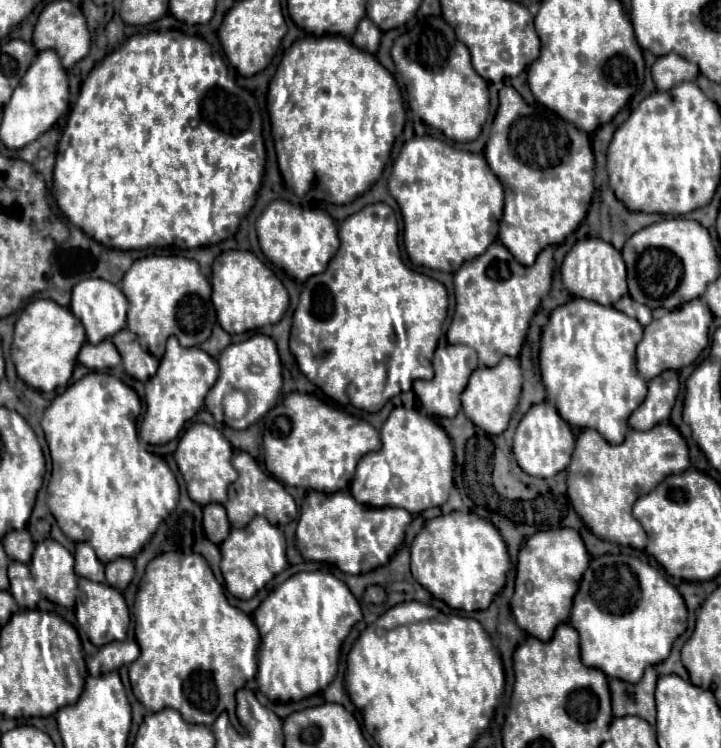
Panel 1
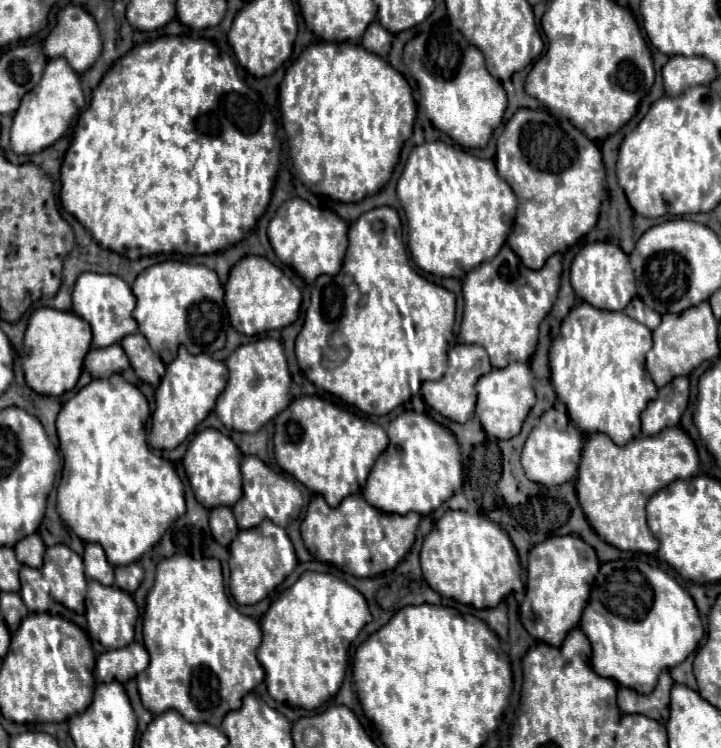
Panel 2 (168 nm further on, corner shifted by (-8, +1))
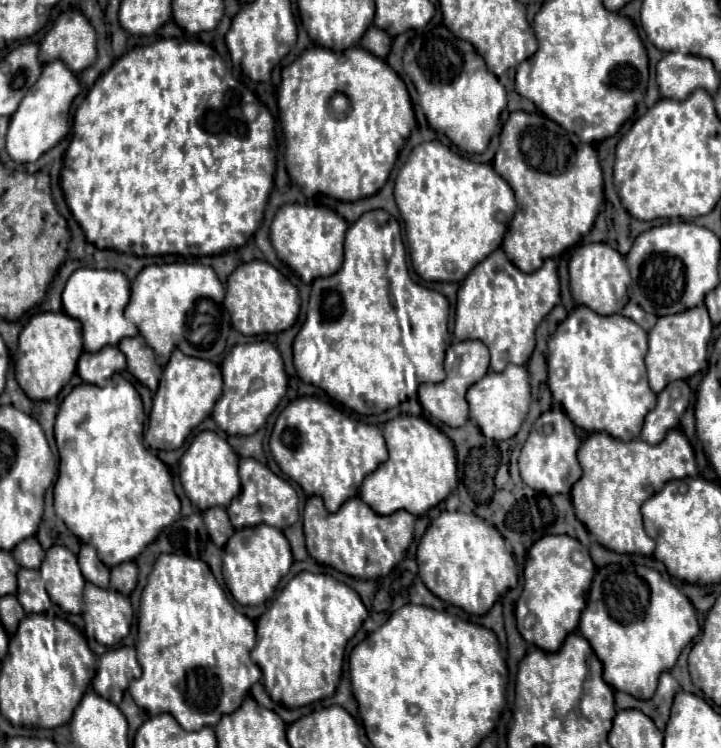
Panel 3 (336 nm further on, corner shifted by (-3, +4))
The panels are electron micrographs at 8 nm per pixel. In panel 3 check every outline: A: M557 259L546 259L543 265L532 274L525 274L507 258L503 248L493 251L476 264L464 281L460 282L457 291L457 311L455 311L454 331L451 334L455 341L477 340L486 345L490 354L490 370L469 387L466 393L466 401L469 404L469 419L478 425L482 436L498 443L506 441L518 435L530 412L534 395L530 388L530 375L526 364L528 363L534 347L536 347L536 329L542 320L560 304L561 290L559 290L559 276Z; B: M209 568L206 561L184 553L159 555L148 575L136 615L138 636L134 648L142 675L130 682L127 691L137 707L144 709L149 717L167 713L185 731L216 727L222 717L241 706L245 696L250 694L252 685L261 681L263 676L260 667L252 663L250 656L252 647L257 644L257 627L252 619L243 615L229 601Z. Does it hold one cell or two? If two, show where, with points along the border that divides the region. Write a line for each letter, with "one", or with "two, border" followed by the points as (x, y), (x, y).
A: two, border (525, 366), (509, 363), (499, 372), (490, 370)
B: one

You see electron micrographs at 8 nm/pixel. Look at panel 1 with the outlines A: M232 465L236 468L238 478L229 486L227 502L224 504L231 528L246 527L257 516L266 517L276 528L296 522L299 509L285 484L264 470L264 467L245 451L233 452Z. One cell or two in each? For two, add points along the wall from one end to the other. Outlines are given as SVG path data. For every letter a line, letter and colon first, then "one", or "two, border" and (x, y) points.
A: one

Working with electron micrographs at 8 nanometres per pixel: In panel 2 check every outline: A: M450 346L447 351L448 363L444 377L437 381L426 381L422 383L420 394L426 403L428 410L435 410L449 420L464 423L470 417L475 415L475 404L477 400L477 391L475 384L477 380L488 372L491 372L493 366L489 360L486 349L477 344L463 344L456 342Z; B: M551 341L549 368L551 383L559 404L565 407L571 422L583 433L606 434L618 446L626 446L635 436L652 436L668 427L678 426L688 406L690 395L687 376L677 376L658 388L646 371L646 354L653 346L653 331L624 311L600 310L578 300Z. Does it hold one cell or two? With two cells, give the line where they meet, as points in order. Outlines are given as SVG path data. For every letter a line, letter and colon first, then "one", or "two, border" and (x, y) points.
A: one
B: two, border (659, 388), (656, 397), (640, 413), (641, 434)

